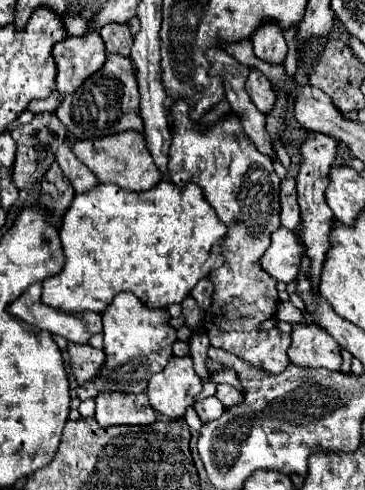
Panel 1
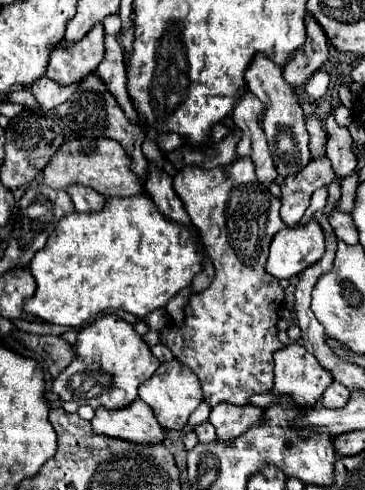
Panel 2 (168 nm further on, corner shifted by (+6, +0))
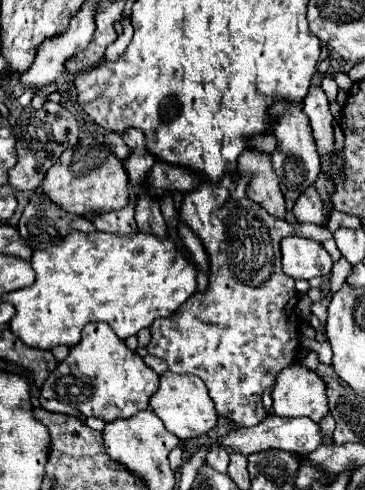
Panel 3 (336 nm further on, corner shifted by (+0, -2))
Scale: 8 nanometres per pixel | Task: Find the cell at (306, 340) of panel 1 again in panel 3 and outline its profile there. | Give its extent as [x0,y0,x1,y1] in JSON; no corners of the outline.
[272,362,328,422]

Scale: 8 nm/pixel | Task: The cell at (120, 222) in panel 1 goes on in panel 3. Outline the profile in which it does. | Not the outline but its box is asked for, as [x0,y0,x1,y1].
[2,230,196,350]

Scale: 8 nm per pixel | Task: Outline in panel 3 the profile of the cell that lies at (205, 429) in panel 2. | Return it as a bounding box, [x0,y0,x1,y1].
[206,446,228,472]

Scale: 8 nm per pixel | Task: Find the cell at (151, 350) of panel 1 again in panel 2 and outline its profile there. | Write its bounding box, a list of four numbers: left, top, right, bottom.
[50,314,160,410]

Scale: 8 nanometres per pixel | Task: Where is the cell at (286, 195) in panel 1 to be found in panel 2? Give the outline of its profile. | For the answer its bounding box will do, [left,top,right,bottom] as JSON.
[282,158,334,228]

